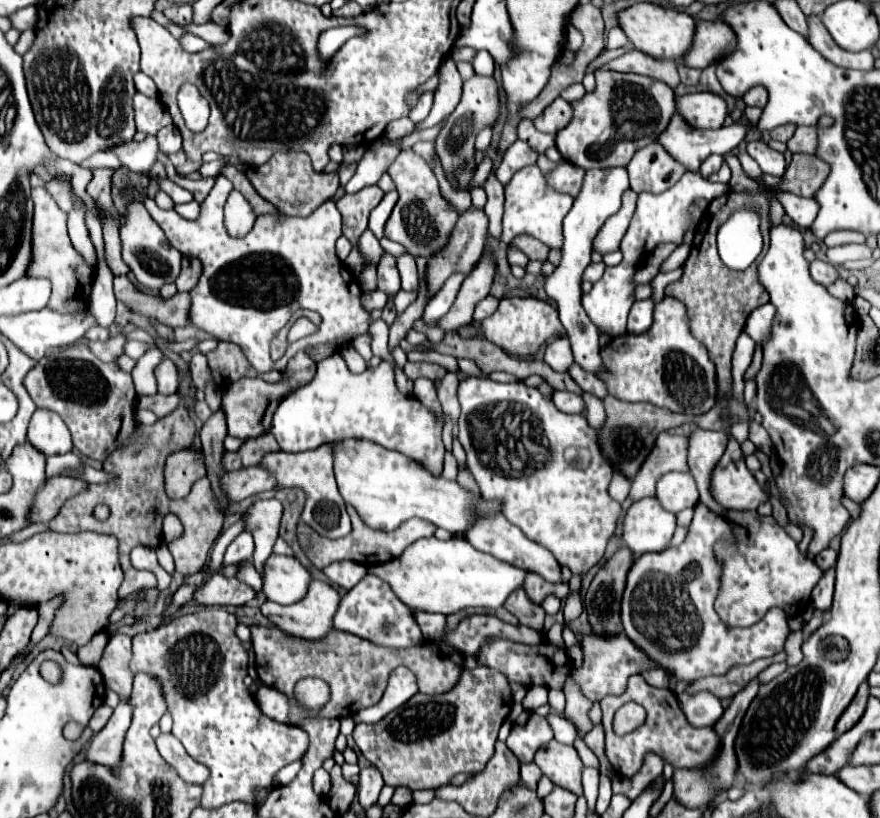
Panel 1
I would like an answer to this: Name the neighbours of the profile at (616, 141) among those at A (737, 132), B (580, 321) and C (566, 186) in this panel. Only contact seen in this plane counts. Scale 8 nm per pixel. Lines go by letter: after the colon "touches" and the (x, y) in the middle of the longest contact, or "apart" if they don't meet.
A: touches (667, 126)
B: touches (605, 168)
C: touches (575, 164)

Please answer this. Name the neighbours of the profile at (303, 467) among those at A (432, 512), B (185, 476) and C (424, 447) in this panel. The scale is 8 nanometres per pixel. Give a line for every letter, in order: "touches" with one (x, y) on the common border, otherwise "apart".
A: touches (334, 476)
B: apart
C: touches (304, 450)

